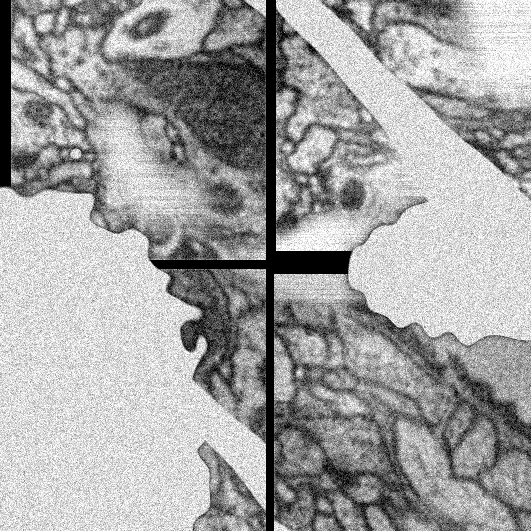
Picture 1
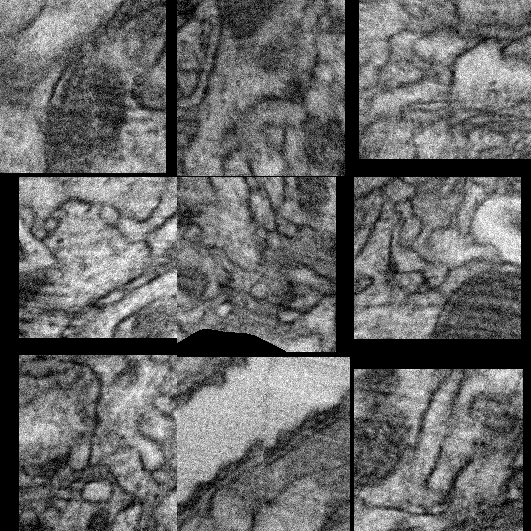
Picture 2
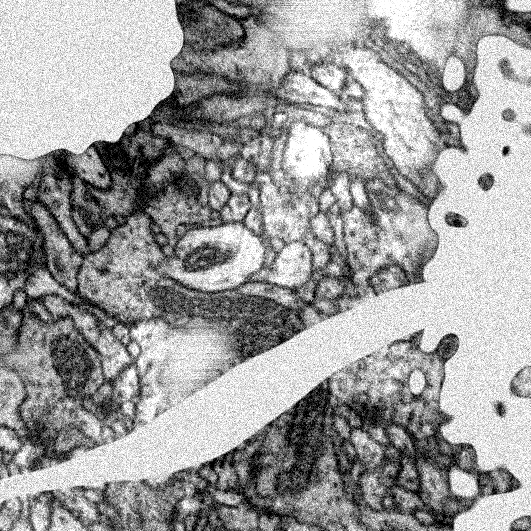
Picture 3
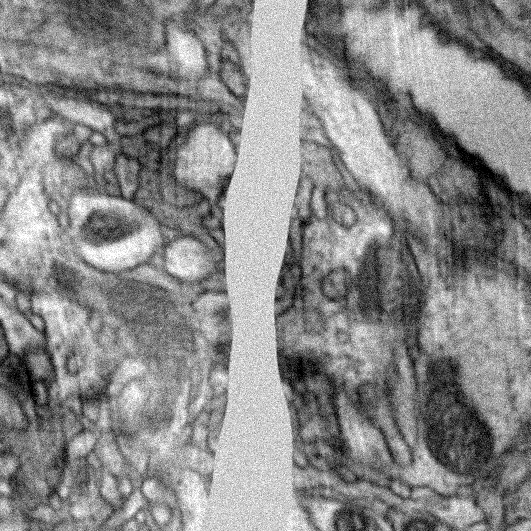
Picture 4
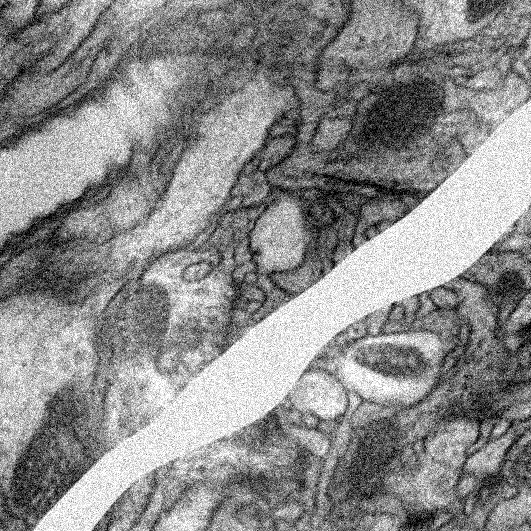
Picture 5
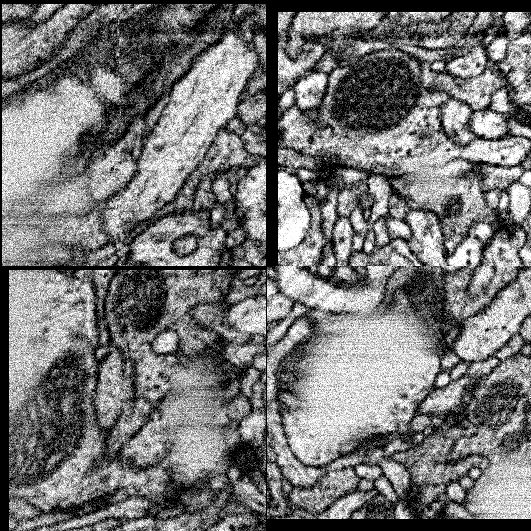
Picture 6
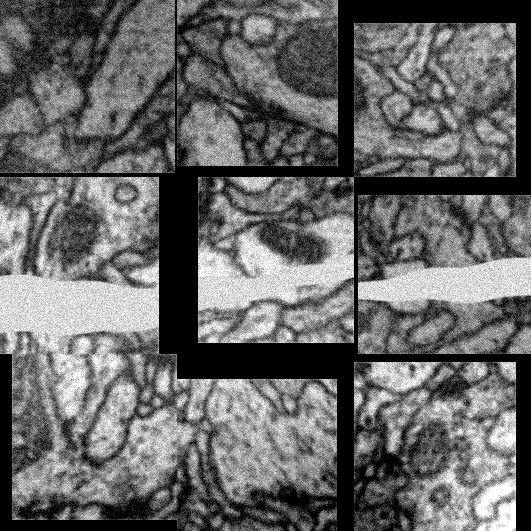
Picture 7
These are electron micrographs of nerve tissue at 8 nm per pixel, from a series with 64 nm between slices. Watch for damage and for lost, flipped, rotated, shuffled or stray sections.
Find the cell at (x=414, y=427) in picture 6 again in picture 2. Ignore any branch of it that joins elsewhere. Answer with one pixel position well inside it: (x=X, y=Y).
(x=262, y=209)

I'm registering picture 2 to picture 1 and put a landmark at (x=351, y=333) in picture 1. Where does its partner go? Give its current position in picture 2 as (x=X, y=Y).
(x=377, y=26)

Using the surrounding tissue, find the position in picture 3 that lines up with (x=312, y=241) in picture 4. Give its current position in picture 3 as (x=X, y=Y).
(x=354, y=230)

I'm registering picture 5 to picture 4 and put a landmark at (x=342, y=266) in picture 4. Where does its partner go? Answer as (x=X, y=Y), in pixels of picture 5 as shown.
(x=185, y=313)

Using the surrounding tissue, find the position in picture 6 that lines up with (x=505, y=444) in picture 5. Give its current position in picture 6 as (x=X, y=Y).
(x=467, y=385)

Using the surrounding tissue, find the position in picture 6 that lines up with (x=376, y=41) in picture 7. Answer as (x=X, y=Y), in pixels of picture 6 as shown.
(x=430, y=35)

